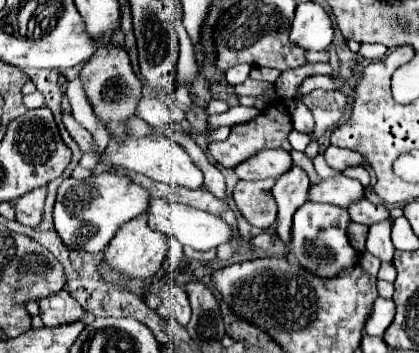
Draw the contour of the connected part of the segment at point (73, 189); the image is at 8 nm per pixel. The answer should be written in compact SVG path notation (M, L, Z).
M101 172L87 180L67 178L59 190L53 206L53 226L59 232L61 242L67 242L71 250L103 252L115 232L129 220L141 216L149 206L149 194L125 176Z

